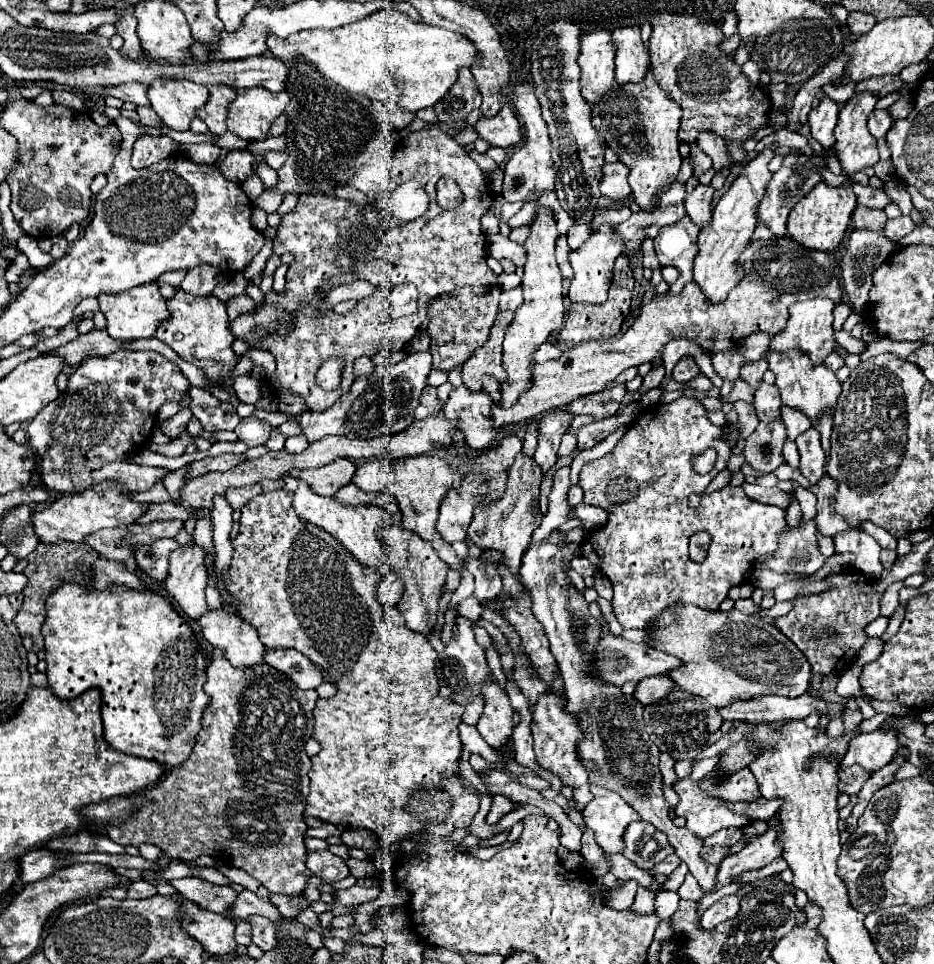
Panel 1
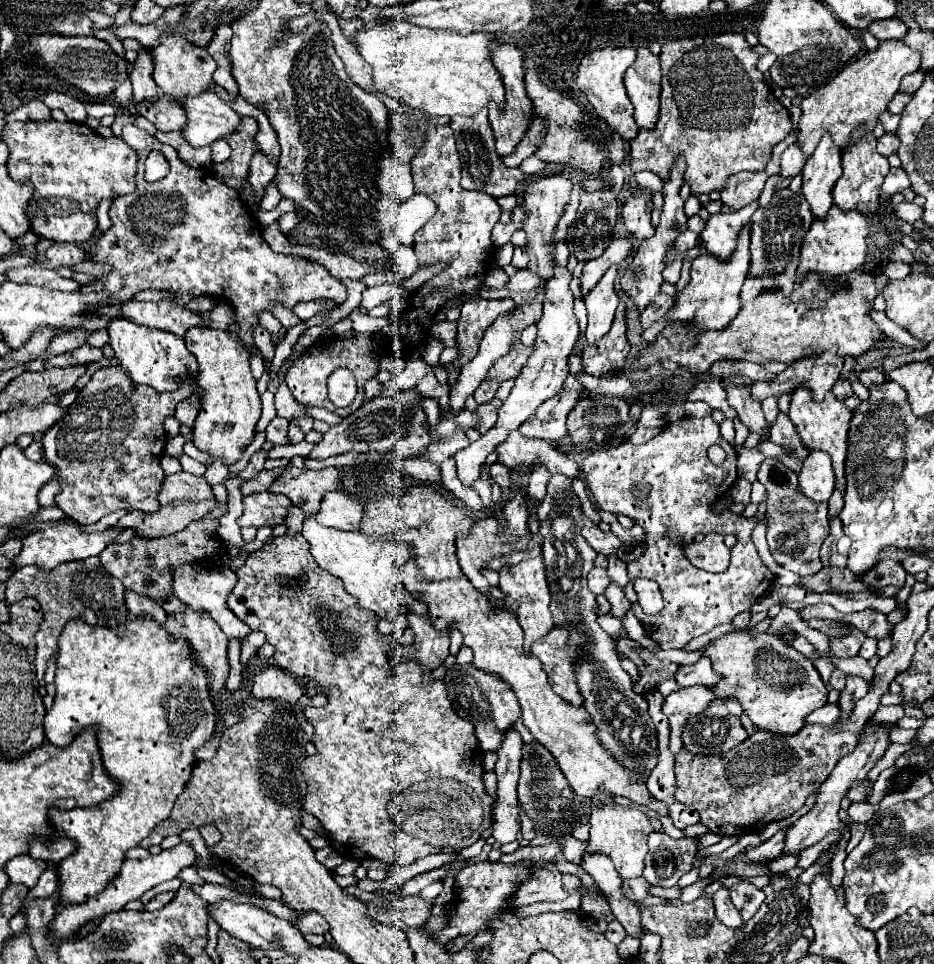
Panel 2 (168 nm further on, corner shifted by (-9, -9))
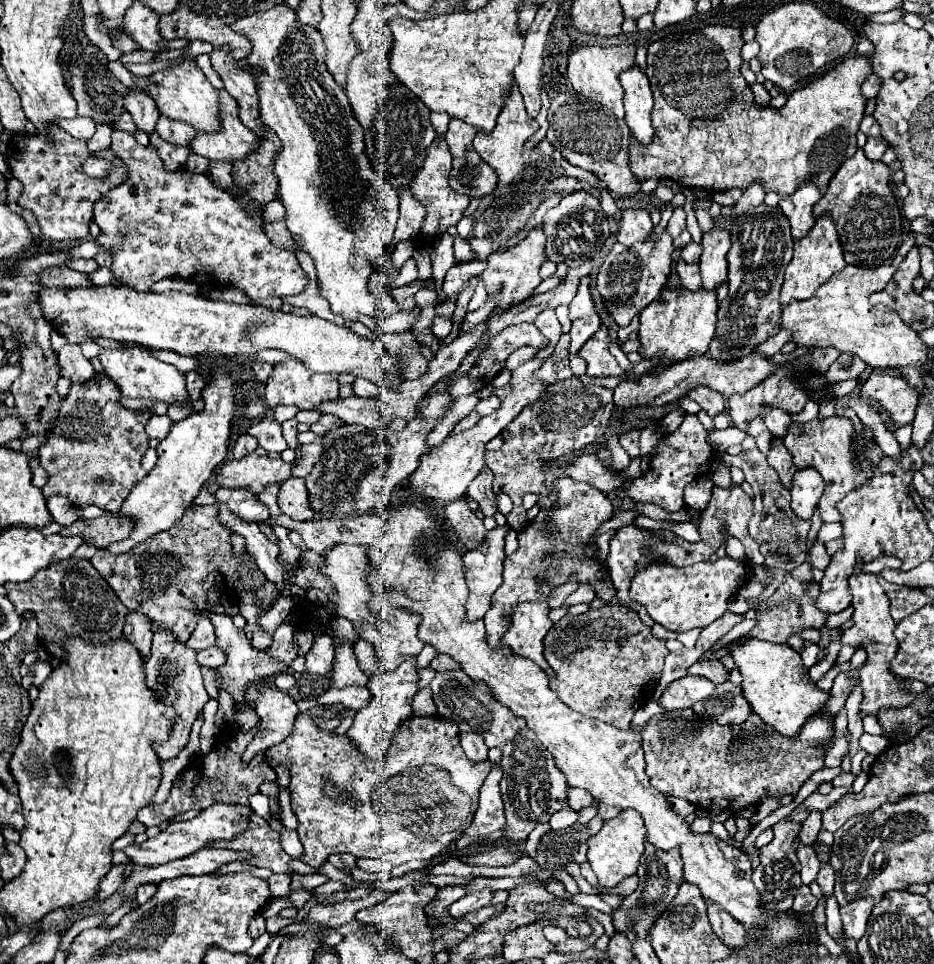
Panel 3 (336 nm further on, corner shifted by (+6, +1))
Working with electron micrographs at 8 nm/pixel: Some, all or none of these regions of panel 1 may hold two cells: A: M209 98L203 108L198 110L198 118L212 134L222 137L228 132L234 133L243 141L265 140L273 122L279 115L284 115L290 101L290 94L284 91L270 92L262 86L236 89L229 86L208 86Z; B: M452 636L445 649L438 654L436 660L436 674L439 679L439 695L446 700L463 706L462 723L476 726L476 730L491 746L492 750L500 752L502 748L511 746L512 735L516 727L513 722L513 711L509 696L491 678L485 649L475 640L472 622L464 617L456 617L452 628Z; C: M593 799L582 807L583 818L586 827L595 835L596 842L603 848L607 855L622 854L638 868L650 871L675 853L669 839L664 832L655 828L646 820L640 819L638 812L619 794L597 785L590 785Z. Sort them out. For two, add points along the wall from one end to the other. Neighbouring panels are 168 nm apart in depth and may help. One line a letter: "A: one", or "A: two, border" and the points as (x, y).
A: two, border (236, 89), (234, 100), (227, 107), (225, 120), (228, 130)
B: two, border (490, 677), (480, 686), (484, 705), (476, 725)
C: two, border (639, 820), (634, 820), (623, 831), (623, 852)

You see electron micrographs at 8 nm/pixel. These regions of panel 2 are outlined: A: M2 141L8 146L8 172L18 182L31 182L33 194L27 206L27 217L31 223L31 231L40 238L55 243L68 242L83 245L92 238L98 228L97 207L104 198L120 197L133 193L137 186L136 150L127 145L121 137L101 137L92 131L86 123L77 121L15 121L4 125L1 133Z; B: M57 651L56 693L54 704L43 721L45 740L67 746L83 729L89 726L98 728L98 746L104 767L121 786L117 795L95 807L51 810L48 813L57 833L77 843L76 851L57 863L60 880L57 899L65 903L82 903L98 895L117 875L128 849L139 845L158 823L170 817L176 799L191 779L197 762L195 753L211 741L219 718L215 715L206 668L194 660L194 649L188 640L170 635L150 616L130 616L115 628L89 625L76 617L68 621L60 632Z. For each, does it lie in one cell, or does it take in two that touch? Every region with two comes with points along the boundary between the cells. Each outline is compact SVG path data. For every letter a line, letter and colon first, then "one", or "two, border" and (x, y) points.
A: one
B: one

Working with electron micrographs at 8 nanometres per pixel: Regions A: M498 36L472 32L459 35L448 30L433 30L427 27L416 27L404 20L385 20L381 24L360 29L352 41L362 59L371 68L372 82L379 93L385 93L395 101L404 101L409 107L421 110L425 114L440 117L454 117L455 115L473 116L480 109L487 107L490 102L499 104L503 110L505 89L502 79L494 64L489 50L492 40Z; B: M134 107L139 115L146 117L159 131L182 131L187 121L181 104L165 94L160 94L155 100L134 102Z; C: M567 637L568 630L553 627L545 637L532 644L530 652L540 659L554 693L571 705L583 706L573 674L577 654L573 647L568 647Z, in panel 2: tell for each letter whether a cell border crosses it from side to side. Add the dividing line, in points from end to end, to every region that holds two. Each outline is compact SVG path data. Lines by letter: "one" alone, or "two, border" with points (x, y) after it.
A: one
B: one
C: one

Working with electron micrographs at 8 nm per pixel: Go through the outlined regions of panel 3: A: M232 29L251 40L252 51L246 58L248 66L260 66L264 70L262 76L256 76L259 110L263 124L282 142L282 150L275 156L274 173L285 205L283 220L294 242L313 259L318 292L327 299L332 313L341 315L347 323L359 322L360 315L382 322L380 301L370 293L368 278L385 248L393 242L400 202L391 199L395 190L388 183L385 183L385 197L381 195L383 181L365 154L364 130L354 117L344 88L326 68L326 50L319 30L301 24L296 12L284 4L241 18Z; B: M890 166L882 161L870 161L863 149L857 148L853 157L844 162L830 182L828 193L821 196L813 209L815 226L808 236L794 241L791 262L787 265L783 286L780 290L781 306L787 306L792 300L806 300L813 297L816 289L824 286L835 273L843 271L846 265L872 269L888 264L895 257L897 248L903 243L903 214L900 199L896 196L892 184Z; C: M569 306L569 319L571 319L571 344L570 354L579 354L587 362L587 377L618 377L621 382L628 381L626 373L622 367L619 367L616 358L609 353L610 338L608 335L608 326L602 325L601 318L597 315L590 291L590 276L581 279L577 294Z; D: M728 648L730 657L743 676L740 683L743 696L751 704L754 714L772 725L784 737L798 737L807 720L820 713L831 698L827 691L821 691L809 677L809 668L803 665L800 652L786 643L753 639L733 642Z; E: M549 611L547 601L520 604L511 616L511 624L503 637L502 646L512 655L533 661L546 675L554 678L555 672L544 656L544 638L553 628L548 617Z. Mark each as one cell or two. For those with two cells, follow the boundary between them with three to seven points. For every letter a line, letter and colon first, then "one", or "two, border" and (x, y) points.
A: one
B: two, border (816, 220), (822, 215), (827, 215), (833, 222), (837, 240), (842, 249), (846, 264)
C: two, border (602, 325), (580, 347), (577, 351), (578, 353)
D: one
E: one

